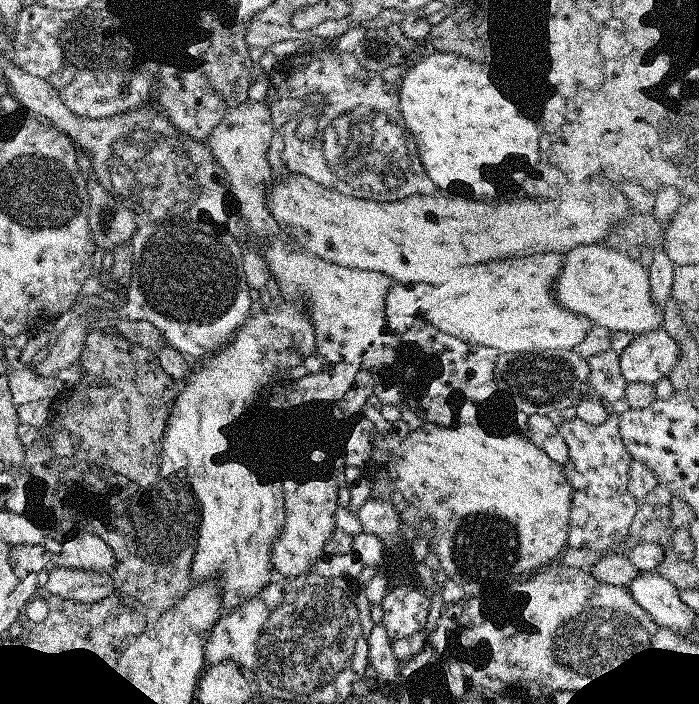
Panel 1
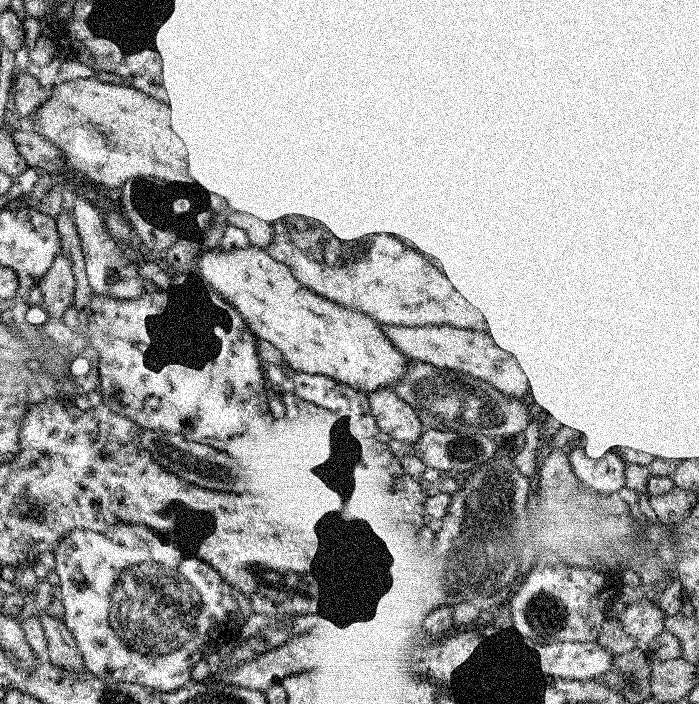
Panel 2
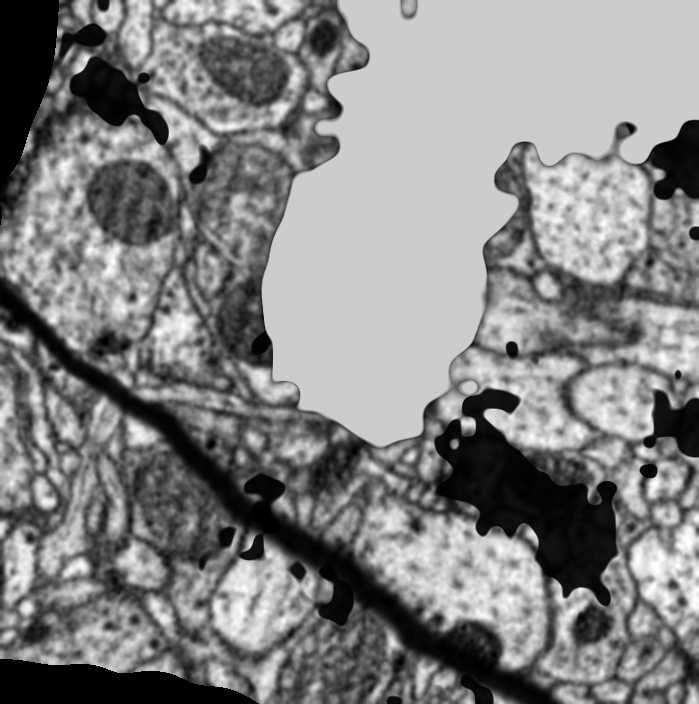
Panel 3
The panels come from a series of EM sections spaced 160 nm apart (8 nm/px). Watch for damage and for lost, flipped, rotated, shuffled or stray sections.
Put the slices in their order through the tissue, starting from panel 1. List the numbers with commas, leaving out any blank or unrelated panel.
1, 3, 2

